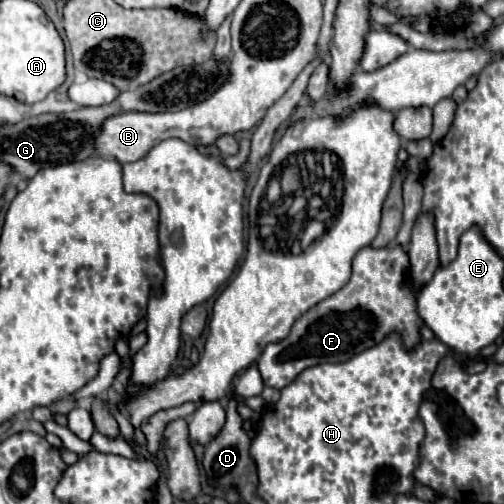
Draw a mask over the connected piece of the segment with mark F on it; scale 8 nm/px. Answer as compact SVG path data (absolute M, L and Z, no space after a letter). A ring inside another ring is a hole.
M367 246L353 258L351 280L337 294L307 310L283 342L269 344L257 360L257 368L265 386L281 390L301 370L323 362L345 362L361 350L375 346L393 330L403 336L405 348L413 348L421 340L419 326L421 318L415 312L407 254L399 246L379 250Z

